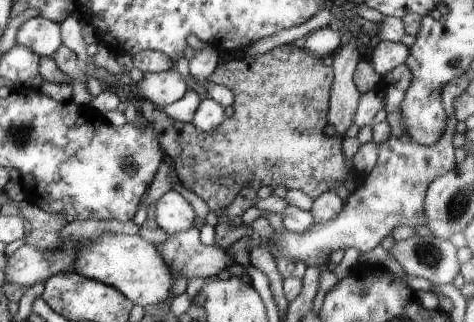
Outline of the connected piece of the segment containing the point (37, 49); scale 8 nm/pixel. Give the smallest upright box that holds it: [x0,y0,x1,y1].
[16,17,62,57]

